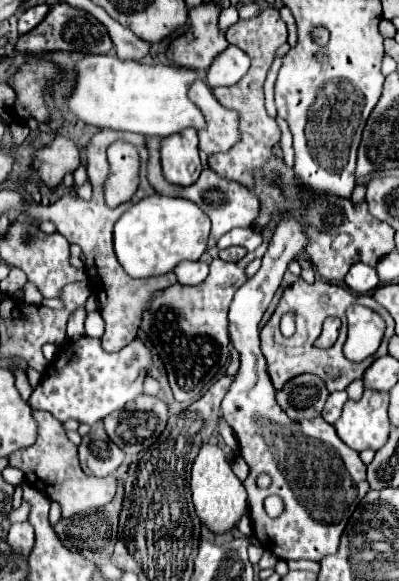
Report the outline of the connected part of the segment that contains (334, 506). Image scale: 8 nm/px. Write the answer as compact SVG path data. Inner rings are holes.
M290 211L286 215L272 235L272 241L262 257L260 271L250 277L234 295L228 313L228 331L230 341L240 355L240 369L226 397L222 399L220 411L234 429L240 455L250 467L244 487L248 491L248 515L256 539L278 559L308 559L320 563L324 557L338 551L350 513L354 513L370 487L366 481L366 465L354 449L340 441L330 423L326 423L322 417L310 421L292 421L280 409L276 389L270 385L266 361L260 351L258 323L268 309L284 271L288 269L288 263L296 259L306 245L300 219L302 213L298 211ZM260 473L268 473L272 477L272 485L268 489L256 487L256 477ZM268 495L280 495L284 499L286 509L276 519L270 519L264 511L264 499Z

